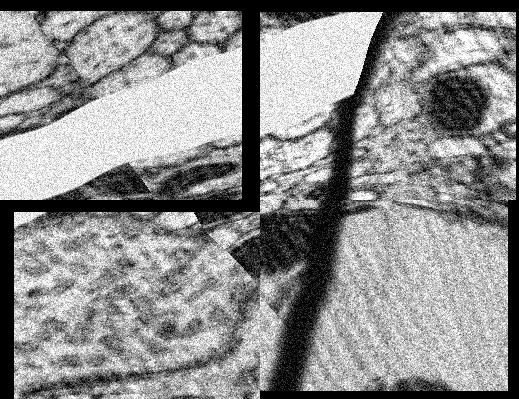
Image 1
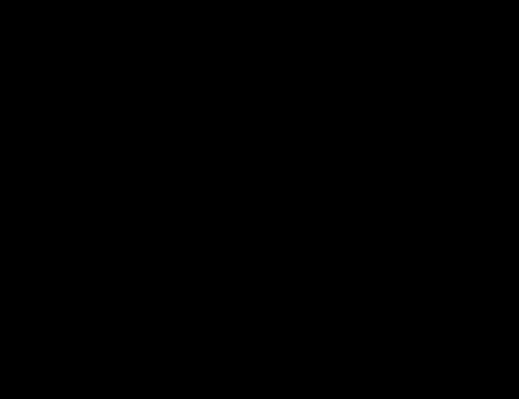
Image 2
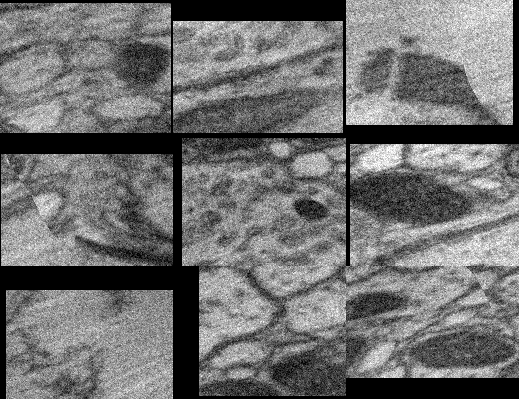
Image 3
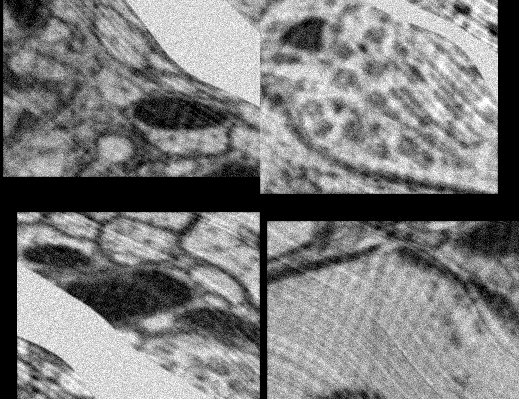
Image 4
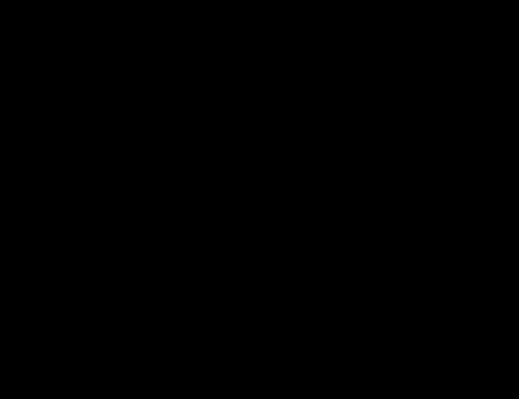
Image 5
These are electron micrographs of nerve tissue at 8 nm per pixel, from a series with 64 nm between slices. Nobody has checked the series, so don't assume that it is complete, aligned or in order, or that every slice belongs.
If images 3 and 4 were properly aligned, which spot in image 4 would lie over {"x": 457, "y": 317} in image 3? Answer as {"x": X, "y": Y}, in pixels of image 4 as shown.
{"x": 185, "y": 87}

